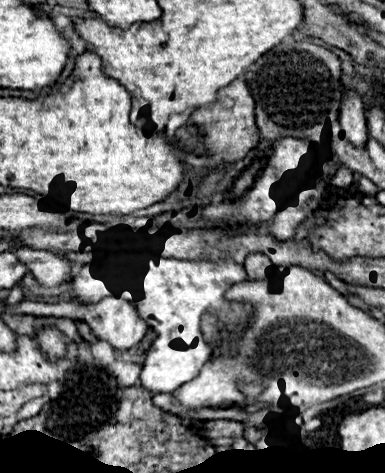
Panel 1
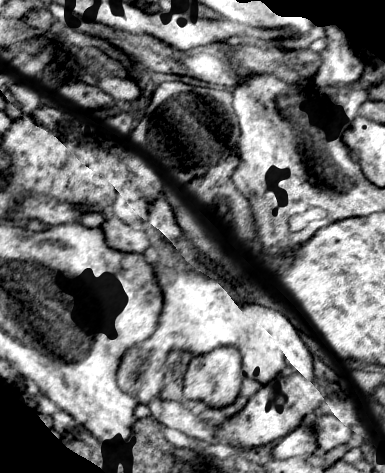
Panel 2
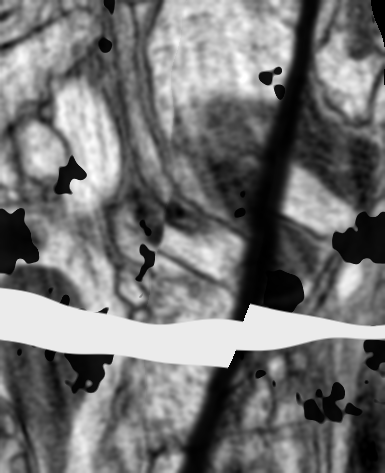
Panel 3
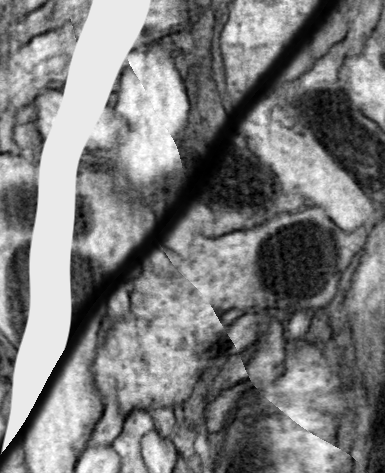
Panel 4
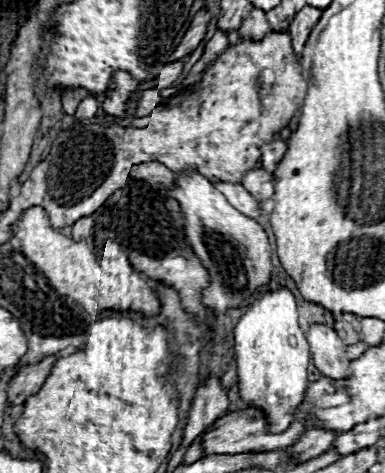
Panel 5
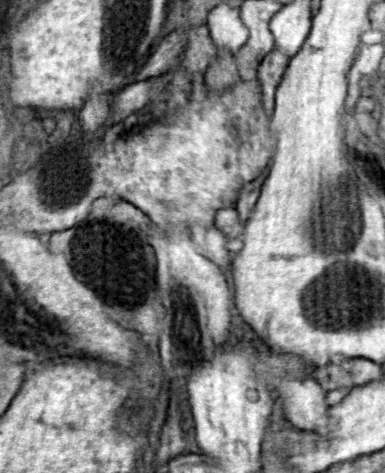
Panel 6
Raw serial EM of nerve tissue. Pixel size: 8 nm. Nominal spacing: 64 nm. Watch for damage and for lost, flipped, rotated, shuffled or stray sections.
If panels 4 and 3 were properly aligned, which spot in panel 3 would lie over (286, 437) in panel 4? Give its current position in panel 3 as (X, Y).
(269, 450)

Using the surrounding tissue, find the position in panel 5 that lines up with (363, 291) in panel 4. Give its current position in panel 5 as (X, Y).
(26, 132)

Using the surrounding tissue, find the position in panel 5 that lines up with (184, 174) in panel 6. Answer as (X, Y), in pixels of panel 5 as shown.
(213, 138)

